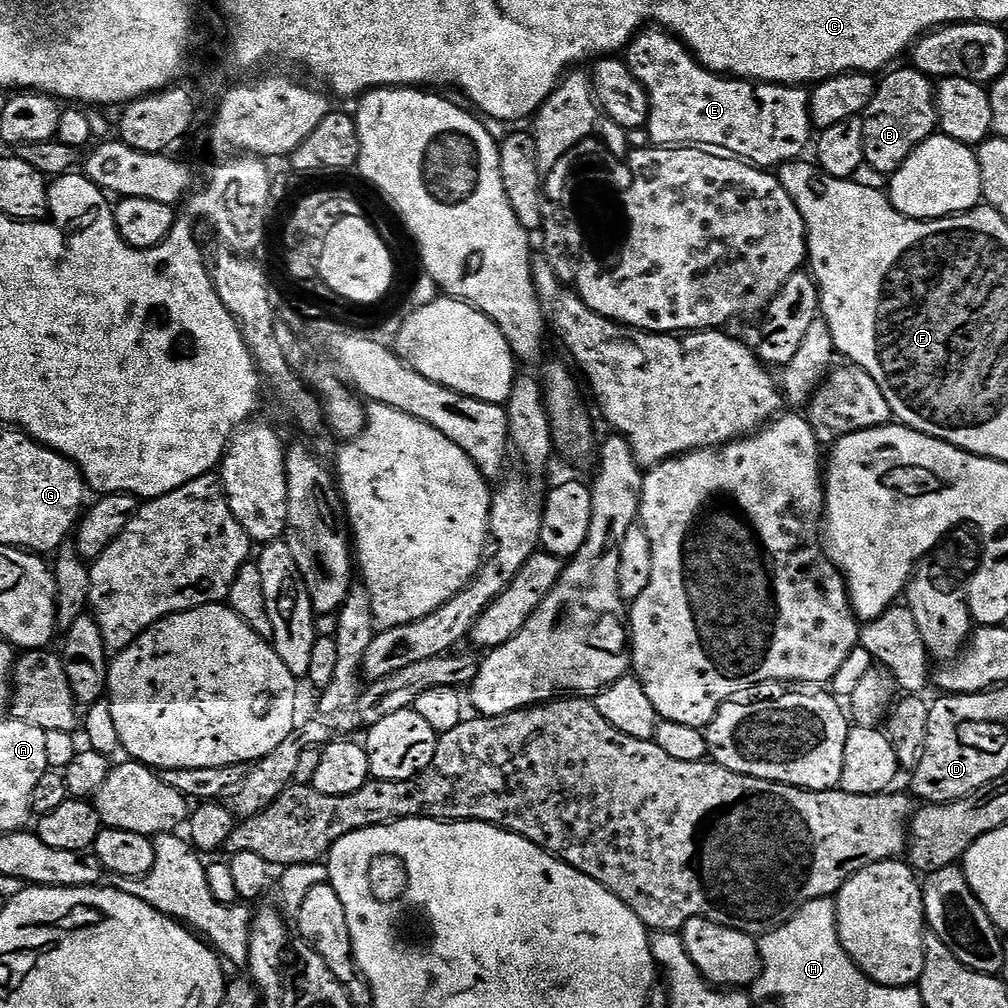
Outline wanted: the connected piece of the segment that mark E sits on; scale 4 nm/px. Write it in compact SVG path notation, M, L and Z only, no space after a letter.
M655 26L633 36L623 53L630 74L642 82L650 98L647 130L649 141L656 146L707 146L712 150L747 160L765 170L779 169L781 164L801 159L804 147L814 136L812 115L808 109L810 92L807 87L791 84L762 84L719 75L702 67L681 40L671 32Z

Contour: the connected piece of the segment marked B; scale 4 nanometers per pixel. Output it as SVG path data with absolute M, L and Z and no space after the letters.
M893 67L885 80L876 86L874 102L863 114L864 163L876 172L897 172L904 159L924 140L929 140L938 128L936 115L936 88L933 81L917 68Z

